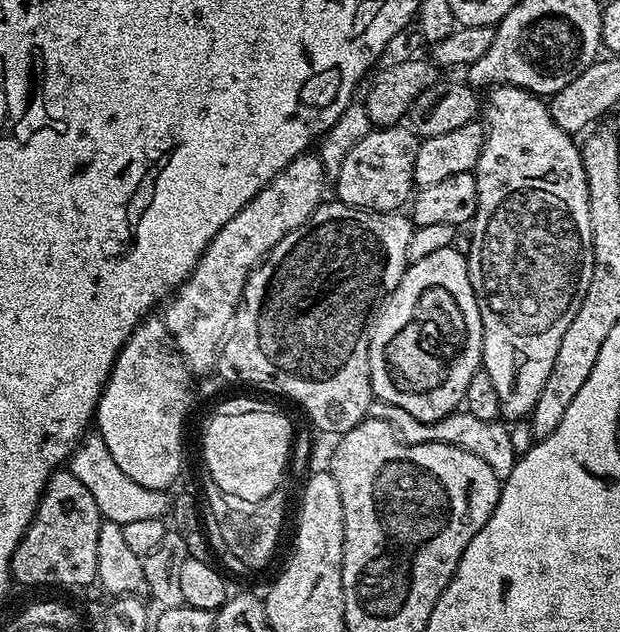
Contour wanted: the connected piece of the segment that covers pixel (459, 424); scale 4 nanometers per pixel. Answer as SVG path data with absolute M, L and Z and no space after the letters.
M381 403L375 411L376 418L386 419L391 425L393 432L398 435L402 443L455 443L465 447L469 451L475 453L475 457L483 457L483 461L487 461L487 465L491 465L494 469L508 469L515 462L515 454L512 451L511 441L509 440L509 432L504 422L498 421L479 421L479 417L471 417L471 413L464 409L453 411L446 419L440 419L434 423L424 423L415 417L411 417L411 413L407 413L407 409L396 407L390 403Z

